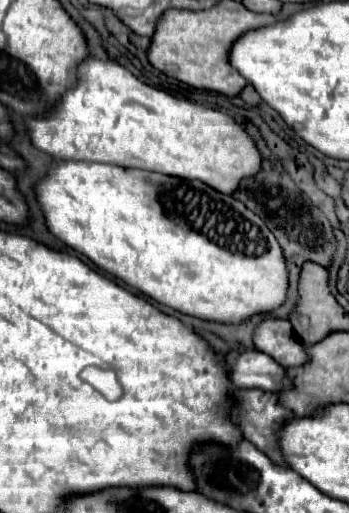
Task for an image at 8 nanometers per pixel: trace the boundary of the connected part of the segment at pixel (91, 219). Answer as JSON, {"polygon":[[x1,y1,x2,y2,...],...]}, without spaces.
{"polygon":[[57,160,55,164,51,164,47,176,39,182,37,200,43,208,49,230,59,240,63,240,67,246,71,246,73,250,87,256,97,268,113,274,115,278,119,278,125,284,143,292,145,296,157,300,159,304,165,304,165,306,169,306,177,312,183,312,183,314,189,314,189,316,195,316,195,318,201,318,201,320,209,320,209,322,241,324,241,322,249,320,251,316,271,314,273,310,283,306,285,300,287,300,289,272,287,272,285,256,283,256,283,250,279,248,279,242,275,240,275,236,267,228,267,224,259,216,255,216,255,212,251,212,245,204,235,200,233,196,221,194,221,192,209,188,207,184,203,184,199,180,181,180,181,178,173,178,173,176,165,176,165,174,157,174,157,172,119,168,119,166,97,164,97,162,61,162,61,160]]}

